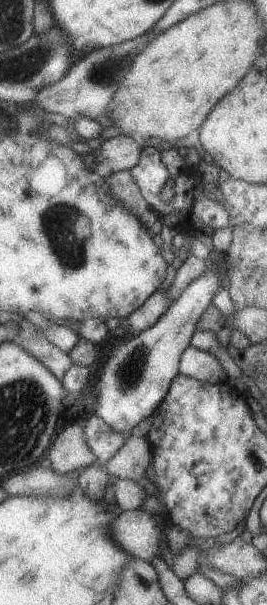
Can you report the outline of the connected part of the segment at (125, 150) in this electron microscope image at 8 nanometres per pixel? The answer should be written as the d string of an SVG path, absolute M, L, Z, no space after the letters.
M118 135L102 142L102 146L94 151L99 164L116 171L130 170L140 162L140 154L146 144L138 143L132 136Z

